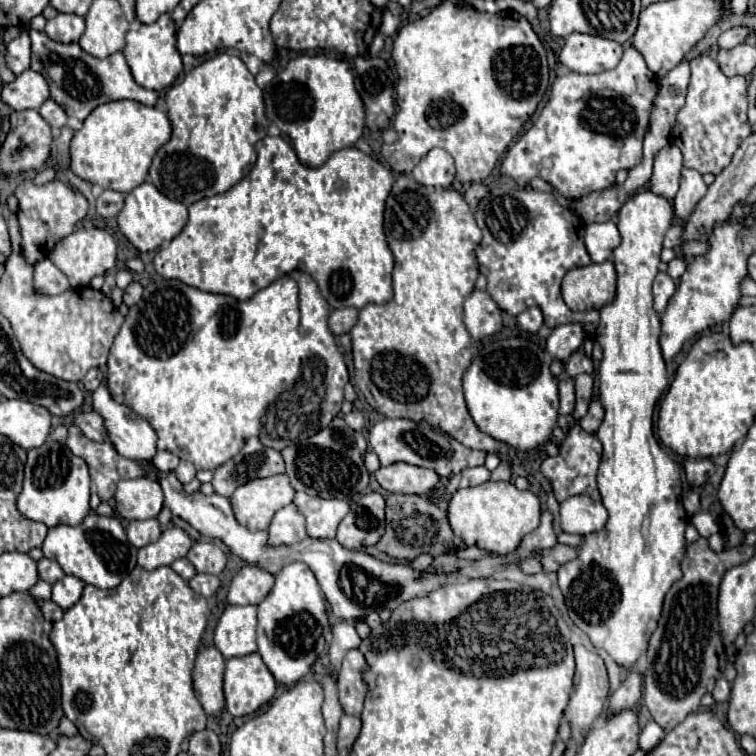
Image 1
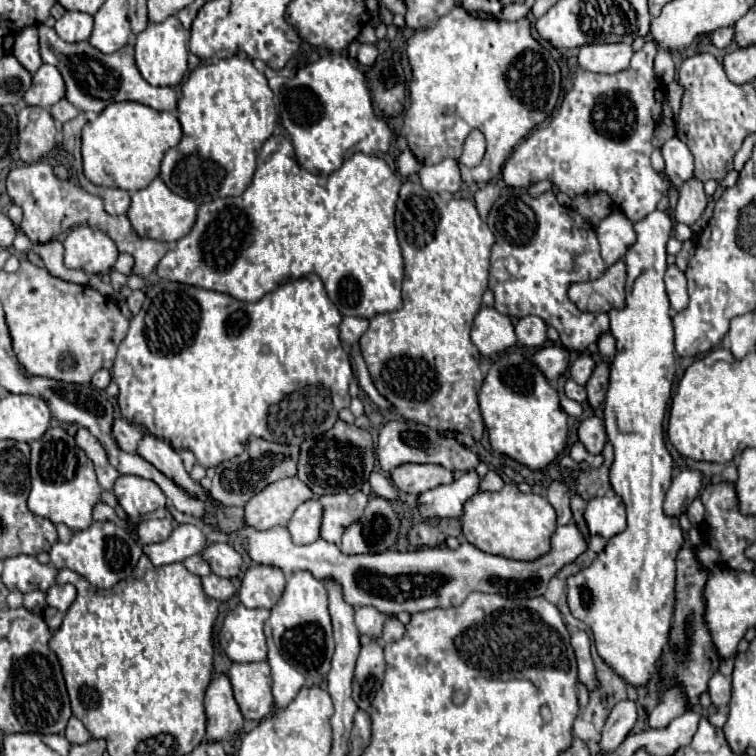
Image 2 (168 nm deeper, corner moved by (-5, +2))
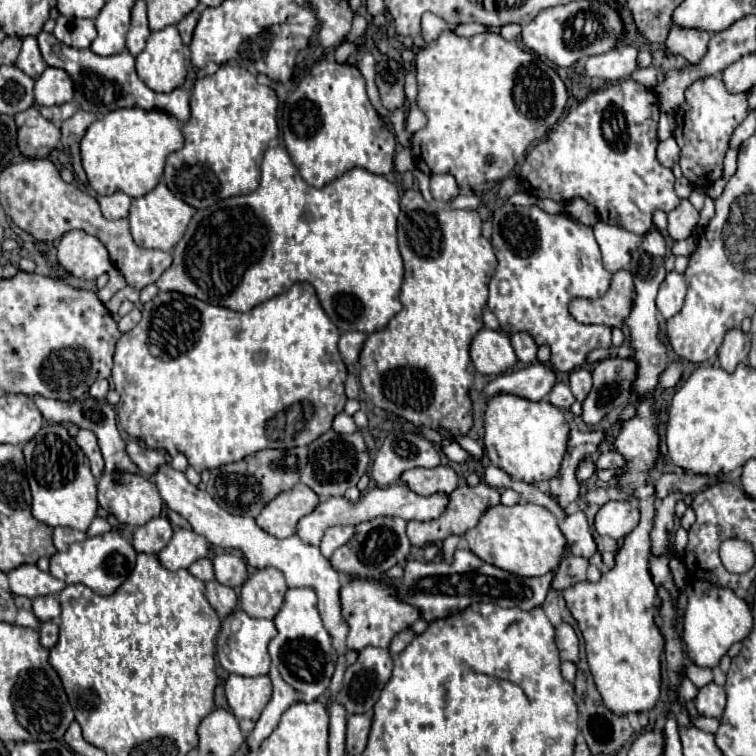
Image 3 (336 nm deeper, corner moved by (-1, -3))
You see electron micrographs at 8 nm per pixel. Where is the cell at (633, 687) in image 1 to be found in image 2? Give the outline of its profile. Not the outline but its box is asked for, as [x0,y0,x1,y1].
[600,700,636,754]

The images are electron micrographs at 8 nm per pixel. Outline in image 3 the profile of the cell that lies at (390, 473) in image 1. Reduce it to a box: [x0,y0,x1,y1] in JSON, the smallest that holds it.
[398,465,458,495]

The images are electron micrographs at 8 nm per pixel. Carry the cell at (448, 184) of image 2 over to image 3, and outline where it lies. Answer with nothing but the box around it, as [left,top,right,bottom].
[430,175,458,201]

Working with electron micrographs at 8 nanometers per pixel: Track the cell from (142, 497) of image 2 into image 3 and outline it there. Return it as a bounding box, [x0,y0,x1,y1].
[98,473,162,527]

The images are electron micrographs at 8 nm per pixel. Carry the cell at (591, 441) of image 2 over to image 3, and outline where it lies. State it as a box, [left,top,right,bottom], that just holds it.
[576,457,596,481]

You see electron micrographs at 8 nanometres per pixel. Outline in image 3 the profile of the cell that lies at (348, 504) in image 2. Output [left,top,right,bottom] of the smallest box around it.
[320,525,355,557]

